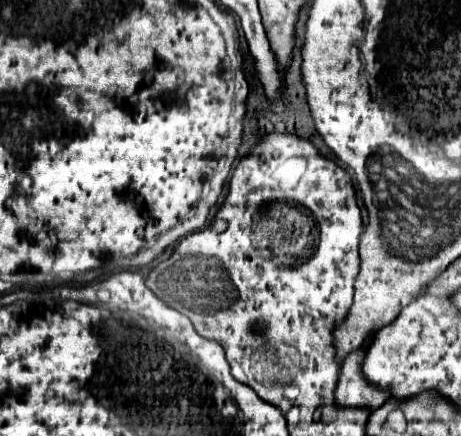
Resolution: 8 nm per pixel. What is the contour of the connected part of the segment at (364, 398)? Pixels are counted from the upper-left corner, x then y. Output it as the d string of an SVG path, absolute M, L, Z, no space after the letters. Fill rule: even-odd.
M364 348L352 352L342 362L334 404L340 408L366 408L372 412L384 404L384 394L372 394L372 390L364 386L364 378L360 378L360 358L364 358Z

